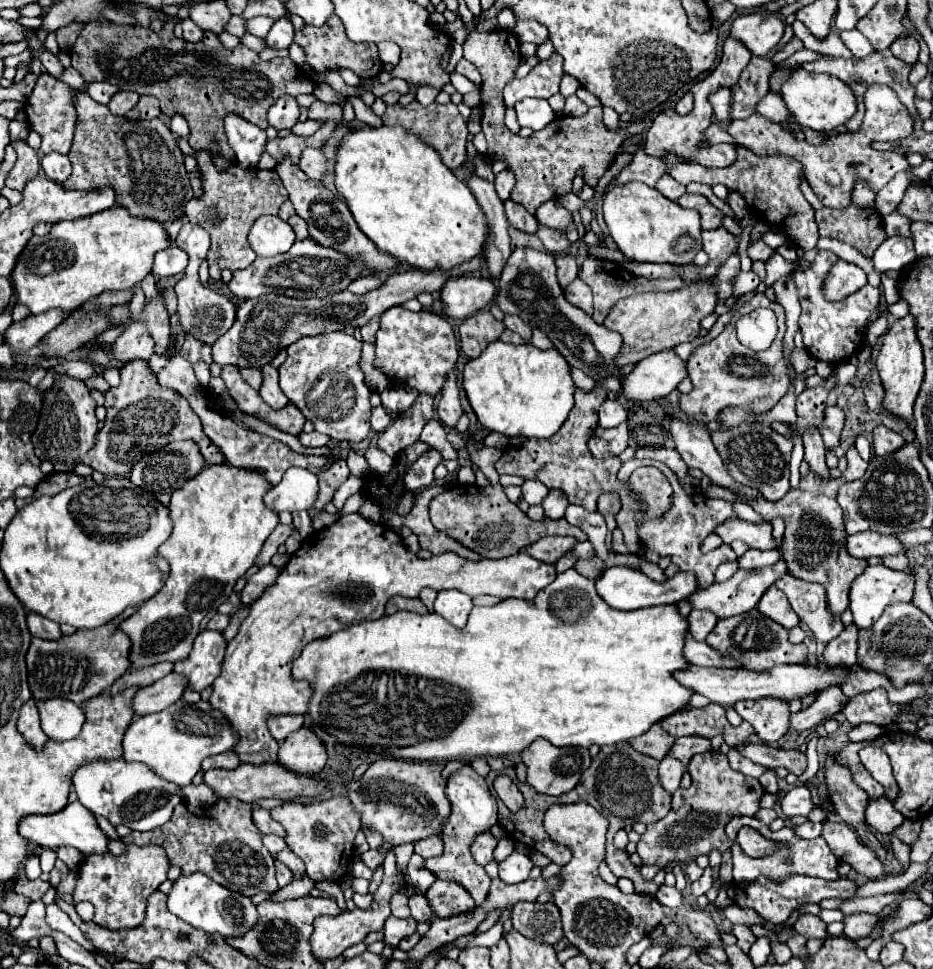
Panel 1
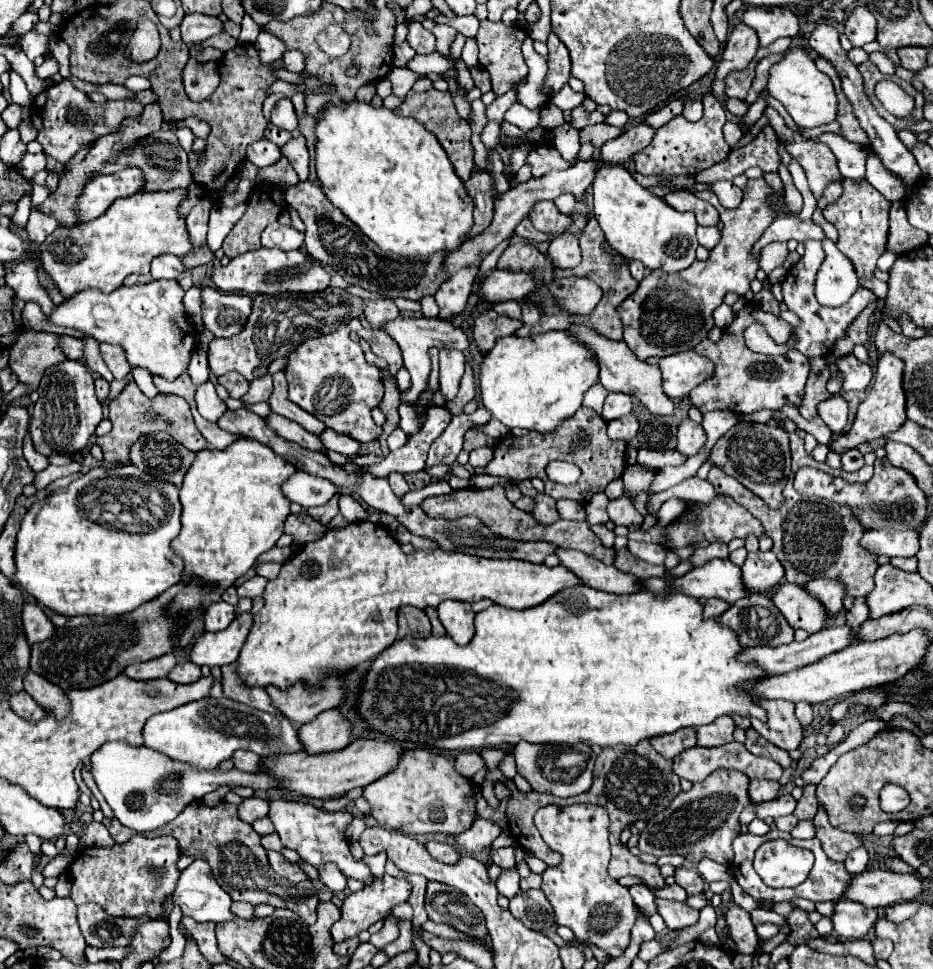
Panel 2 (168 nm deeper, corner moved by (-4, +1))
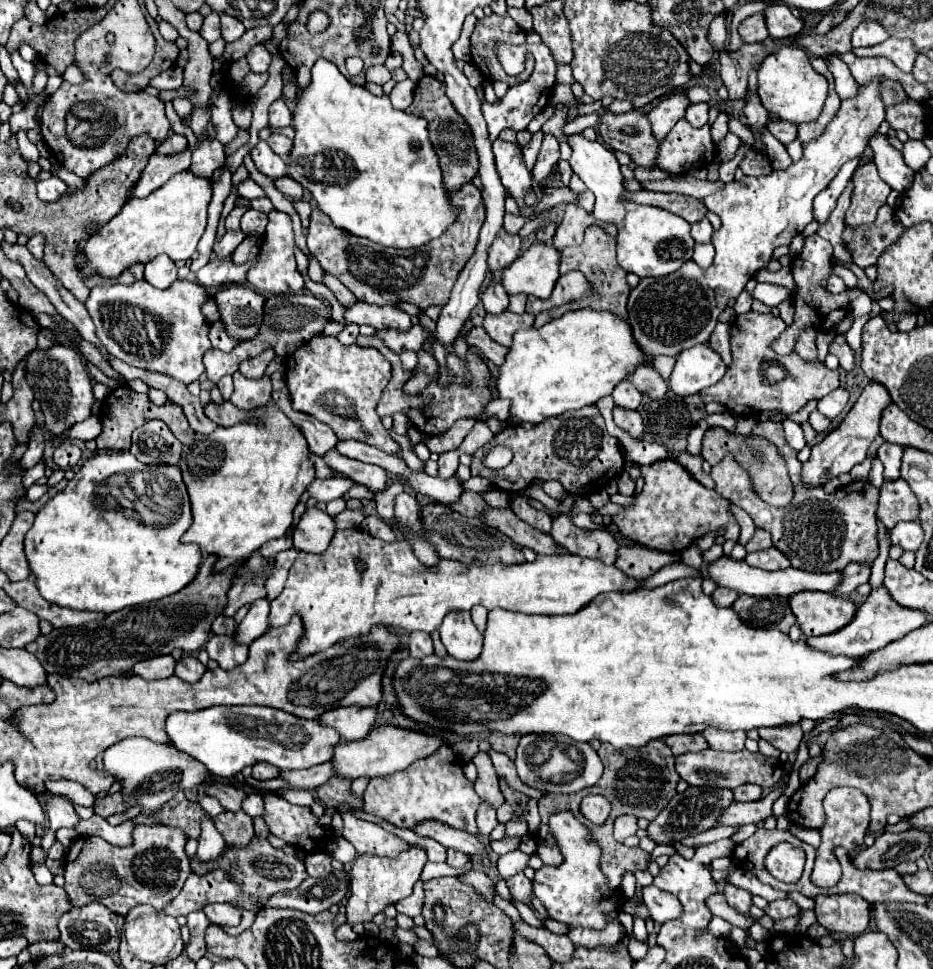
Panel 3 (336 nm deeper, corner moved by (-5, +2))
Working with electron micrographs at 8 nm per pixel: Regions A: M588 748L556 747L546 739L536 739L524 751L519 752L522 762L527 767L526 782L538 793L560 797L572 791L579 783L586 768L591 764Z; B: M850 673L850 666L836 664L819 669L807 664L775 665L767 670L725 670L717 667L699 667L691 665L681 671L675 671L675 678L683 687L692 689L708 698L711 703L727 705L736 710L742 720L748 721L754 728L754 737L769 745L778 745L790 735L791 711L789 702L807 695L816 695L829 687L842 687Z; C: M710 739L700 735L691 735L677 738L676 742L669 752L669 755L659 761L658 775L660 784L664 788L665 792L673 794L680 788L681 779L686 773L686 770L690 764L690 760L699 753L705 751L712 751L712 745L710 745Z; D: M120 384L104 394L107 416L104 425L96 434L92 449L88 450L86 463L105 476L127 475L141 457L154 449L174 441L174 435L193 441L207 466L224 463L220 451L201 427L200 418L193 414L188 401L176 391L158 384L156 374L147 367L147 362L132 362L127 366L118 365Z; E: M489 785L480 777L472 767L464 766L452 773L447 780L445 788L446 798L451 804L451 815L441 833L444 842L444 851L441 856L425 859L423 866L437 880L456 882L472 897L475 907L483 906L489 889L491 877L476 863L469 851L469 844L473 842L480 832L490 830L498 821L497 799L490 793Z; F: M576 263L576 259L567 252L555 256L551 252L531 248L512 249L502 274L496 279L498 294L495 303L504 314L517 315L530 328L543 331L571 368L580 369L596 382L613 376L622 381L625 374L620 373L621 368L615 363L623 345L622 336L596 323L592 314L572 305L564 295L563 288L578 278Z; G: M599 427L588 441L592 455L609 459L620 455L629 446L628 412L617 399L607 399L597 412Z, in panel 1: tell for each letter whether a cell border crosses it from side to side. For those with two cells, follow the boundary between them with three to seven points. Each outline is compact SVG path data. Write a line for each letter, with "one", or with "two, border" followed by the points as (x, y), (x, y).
A: one
B: two, border (788, 702), (772, 697), (762, 697), (744, 699), (731, 706)
C: two, border (669, 754), (673, 755), (687, 767)
D: one
E: one
F: two, border (555, 256), (556, 278), (562, 288)
G: two, border (626, 422), (623, 421), (611, 427), (599, 426)

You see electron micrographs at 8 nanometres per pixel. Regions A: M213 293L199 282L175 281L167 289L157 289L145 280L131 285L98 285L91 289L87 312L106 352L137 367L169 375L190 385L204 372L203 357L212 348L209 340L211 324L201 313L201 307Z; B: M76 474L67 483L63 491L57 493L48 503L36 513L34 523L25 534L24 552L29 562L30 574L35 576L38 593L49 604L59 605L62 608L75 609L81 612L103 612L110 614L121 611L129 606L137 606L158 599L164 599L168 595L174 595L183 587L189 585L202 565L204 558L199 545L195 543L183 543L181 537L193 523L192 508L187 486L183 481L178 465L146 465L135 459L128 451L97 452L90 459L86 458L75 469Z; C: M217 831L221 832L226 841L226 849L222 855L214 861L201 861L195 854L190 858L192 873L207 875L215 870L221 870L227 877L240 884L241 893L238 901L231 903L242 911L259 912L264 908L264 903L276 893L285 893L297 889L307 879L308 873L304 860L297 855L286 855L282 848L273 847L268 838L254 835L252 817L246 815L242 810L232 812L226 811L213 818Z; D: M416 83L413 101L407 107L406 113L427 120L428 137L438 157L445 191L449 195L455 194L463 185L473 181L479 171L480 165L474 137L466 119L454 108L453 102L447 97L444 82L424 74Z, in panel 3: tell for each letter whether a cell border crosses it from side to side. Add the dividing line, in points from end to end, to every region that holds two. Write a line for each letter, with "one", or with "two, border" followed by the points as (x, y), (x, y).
A: one
B: one
C: two, border (254, 835), (246, 844), (226, 846)
D: one

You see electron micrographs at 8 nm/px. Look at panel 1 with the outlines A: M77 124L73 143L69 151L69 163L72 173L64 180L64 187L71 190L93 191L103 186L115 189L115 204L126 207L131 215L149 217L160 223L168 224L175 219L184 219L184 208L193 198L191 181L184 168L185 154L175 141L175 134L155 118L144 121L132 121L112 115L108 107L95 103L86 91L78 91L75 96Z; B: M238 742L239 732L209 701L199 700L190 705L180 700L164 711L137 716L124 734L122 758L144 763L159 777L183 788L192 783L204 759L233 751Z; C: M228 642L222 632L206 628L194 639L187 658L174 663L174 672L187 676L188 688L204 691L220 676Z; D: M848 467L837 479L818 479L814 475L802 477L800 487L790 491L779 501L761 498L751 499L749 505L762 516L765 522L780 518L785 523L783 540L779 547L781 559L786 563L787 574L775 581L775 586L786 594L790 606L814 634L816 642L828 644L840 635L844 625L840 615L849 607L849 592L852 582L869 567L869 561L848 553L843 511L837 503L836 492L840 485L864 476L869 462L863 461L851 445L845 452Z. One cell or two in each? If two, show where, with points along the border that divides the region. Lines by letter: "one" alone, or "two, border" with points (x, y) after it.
A: one
B: one
C: one
D: two, border (787, 574), (811, 582), (818, 582), (822, 585), (828, 609), (833, 614), (839, 616)

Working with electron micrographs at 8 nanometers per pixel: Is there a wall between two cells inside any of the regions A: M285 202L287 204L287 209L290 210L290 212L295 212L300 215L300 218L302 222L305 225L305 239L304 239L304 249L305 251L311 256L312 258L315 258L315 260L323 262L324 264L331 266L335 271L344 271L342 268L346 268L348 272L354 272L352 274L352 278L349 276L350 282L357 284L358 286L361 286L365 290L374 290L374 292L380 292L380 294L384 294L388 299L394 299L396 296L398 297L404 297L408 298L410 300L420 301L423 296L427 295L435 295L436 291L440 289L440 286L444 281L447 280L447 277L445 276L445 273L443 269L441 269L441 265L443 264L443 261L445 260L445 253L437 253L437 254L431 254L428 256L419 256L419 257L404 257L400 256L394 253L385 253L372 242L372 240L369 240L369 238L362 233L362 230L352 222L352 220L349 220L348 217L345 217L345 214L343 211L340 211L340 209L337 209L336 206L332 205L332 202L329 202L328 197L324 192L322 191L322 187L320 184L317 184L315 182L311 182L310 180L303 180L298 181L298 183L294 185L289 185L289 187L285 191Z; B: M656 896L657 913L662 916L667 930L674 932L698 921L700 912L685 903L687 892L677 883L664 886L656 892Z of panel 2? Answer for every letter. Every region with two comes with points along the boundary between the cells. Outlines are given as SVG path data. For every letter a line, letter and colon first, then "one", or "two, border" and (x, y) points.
A: one
B: two, border (656, 897), (670, 899), (684, 901)

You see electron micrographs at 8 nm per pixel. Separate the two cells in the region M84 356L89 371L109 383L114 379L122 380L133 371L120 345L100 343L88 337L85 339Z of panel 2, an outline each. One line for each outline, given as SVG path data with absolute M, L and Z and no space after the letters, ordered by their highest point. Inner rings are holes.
M95 338L85 339L84 356L85 365L94 376L105 378L109 383L115 379L108 366L105 366L104 358L101 357L100 342Z
M100 343L100 350L105 366L108 366L115 380L122 380L133 371L133 367L125 357L125 351L121 349L120 345Z

